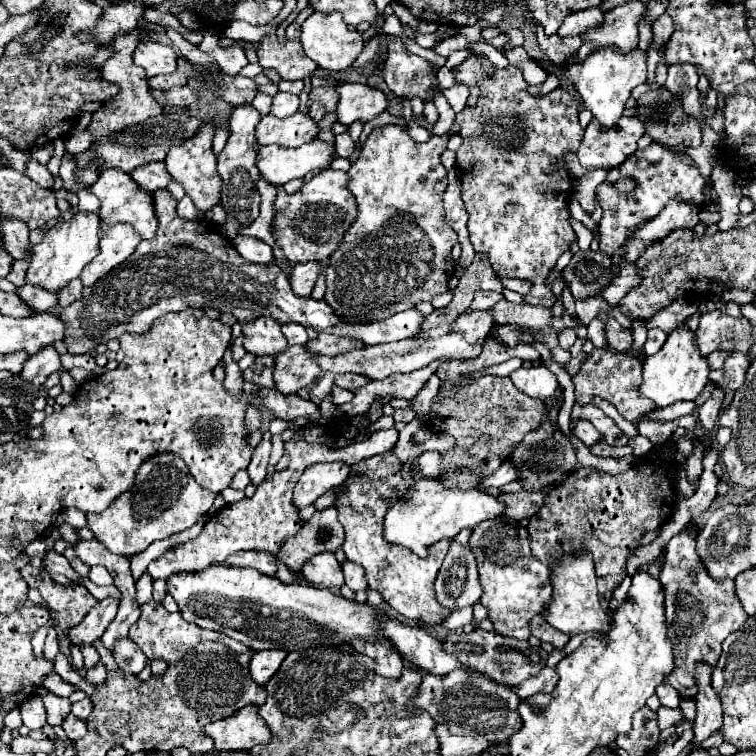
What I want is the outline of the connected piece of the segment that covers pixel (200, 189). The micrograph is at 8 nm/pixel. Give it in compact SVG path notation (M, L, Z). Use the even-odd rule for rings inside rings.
M204 123L204 127L200 127L200 131L188 139L184 145L180 147L172 147L172 151L166 157L166 169L172 175L174 181L178 181L186 195L194 201L194 205L200 211L210 211L214 205L220 203L220 189L222 189L222 179L216 171L216 157L212 153L212 137L214 137L216 127L212 123Z

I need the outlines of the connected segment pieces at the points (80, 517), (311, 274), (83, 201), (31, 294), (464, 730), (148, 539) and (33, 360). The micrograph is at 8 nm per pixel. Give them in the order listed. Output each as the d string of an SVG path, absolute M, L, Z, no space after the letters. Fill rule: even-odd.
M66 509L64 511L64 521L70 523L72 527L84 527L86 525L86 515L80 509Z
M300 263L292 269L292 275L290 275L290 285L292 285L292 291L300 297L310 297L312 295L312 289L314 289L314 283L320 275L320 267L322 263Z
M82 188L77 193L78 209L98 213L100 209L99 199L88 188Z
M26 283L24 287L16 289L16 293L38 313L42 311L50 311L58 305L58 297L52 295L50 291L44 291L42 287L32 287L30 283Z
M456 669L444 677L424 675L416 699L408 701L408 713L420 711L420 709L428 711L436 723L448 725L452 735L484 737L488 743L498 745L502 741L506 743L510 735L520 731L522 727L518 703L520 703L520 697L514 693L512 687L500 685L478 671ZM502 713L506 713L504 719L502 719Z
M160 451L160 455L152 455L152 459L138 467L136 481L130 491L118 495L102 513L88 515L88 527L112 553L132 557L144 551L156 539L166 539L172 533L192 527L198 517L212 507L214 499L216 495L212 491L200 487L192 479L186 463L180 457Z
M46 345L24 363L20 377L24 377L24 381L32 385L44 385L48 375L56 373L58 369L60 369L60 355L52 345Z

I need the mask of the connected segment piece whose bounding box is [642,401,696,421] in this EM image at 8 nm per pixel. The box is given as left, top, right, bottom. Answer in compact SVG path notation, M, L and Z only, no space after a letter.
M678 401L674 403L672 407L666 407L666 409L658 409L650 415L644 415L642 419L658 419L658 421L672 421L672 419L678 419L682 415L690 415L692 411L696 409L696 403L694 401Z

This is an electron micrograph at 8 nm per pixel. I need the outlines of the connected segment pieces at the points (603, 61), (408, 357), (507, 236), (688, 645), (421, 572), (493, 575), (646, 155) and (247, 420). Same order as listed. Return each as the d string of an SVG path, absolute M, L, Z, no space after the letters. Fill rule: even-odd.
M602 47L596 53L588 55L584 65L562 63L560 65L562 77L572 83L572 87L580 93L584 109L592 113L592 117L602 125L602 129L612 127L624 111L626 101L630 99L630 91L646 81L646 55L640 49L634 49L626 55L618 53L616 47Z
M448 333L442 337L410 337L396 343L380 343L380 345L368 345L361 349L355 349L335 357L318 355L316 363L322 371L332 371L334 374L346 372L365 375L370 380L380 380L392 373L410 373L416 369L422 369L438 359L450 359L450 361L466 361L476 359L482 351L484 339L470 345L460 333Z
M474 55L468 57L468 59L466 59L462 65L458 65L456 69L452 69L452 73L454 73L454 79L456 79L458 83L478 85L478 87L480 87L478 105L476 105L474 109L464 109L464 111L456 117L456 121L458 121L458 125L460 125L460 137L462 137L462 147L460 147L458 153L456 153L456 163L458 163L458 167L460 167L462 175L464 175L464 177L460 177L460 179L462 179L462 201L464 201L464 207L466 207L466 211L468 211L468 231L470 231L470 241L472 241L472 245L474 245L474 251L476 251L476 253L486 253L486 255L490 257L492 269L494 269L494 273L496 273L498 277L516 277L516 279L526 279L526 281L532 283L532 291L524 297L525 303L550 308L556 302L557 298L552 292L551 287L546 284L546 278L548 277L548 273L554 269L558 257L560 257L566 249L570 249L570 243L572 243L574 237L576 237L574 231L572 231L572 225L570 225L570 221L568 221L568 215L570 215L570 211L568 211L568 199L570 199L570 195L572 195L572 179L570 179L570 175L566 173L566 167L564 167L564 151L566 151L566 149L576 151L576 149L580 147L580 139L582 139L582 135L584 135L584 129L582 129L580 123L578 123L578 103L576 103L574 97L568 95L568 93L550 93L550 95L544 95L544 97L532 97L532 95L528 95L528 93L526 93L526 87L528 87L528 85L526 85L526 81L524 81L522 73L520 73L514 65L506 67L506 69L494 69L494 77L488 79L488 77L484 77L484 71L482 71L482 67L480 67L480 61L478 61Z
M688 525L676 533L666 549L666 561L660 573L662 587L666 591L666 619L668 619L668 639L672 639L674 645L674 669L668 675L666 683L680 691L682 697L694 697L696 695L696 681L692 677L692 671L698 661L706 661L712 667L716 667L718 657L722 653L722 641L738 631L748 615L744 615L744 609L740 603L736 603L736 595L732 595L732 579L726 579L724 583L714 583L714 579L708 575L704 563L700 557L696 557L694 545L696 545L698 527L694 531L688 531ZM690 571L696 571L696 581L690 581Z
M388 451L384 455L374 455L366 461L354 465L354 473L348 479L346 493L338 499L338 521L346 529L346 541L342 545L346 559L364 567L366 581L370 589L376 589L382 599L408 619L420 619L424 625L440 625L452 613L452 609L440 605L434 595L434 581L438 569L444 561L450 541L440 541L428 549L428 557L420 559L414 553L408 553L406 547L392 545L382 537L382 519L392 503L412 485L412 461L400 467L398 457Z
M504 515L488 519L476 525L470 537L470 549L476 557L480 583L484 587L480 603L488 609L488 619L494 623L494 631L526 641L530 637L530 619L544 609L552 595L548 567L532 555L526 527Z
M650 143L646 149L636 151L636 155L630 161L626 161L624 165L608 171L606 181L600 183L598 189L596 189L598 203L600 203L602 213L604 213L602 221L598 225L600 251L604 251L606 255L614 255L614 251L626 241L626 237L632 231L636 231L636 227L642 221L654 219L670 199L692 203L696 207L704 205L704 187L710 185L712 179L702 177L694 163L676 159L674 155L678 155L678 153L686 153L686 145L666 147L662 143ZM622 177L632 179L636 183L630 193L628 191L620 193L620 191L614 189L614 183Z
M248 405L246 415L244 415L244 425L246 425L246 431L248 431L248 433L250 433L250 431L258 431L258 429L260 429L260 423L262 423L262 419L260 419L258 409L256 409L256 407L252 407L252 405Z

